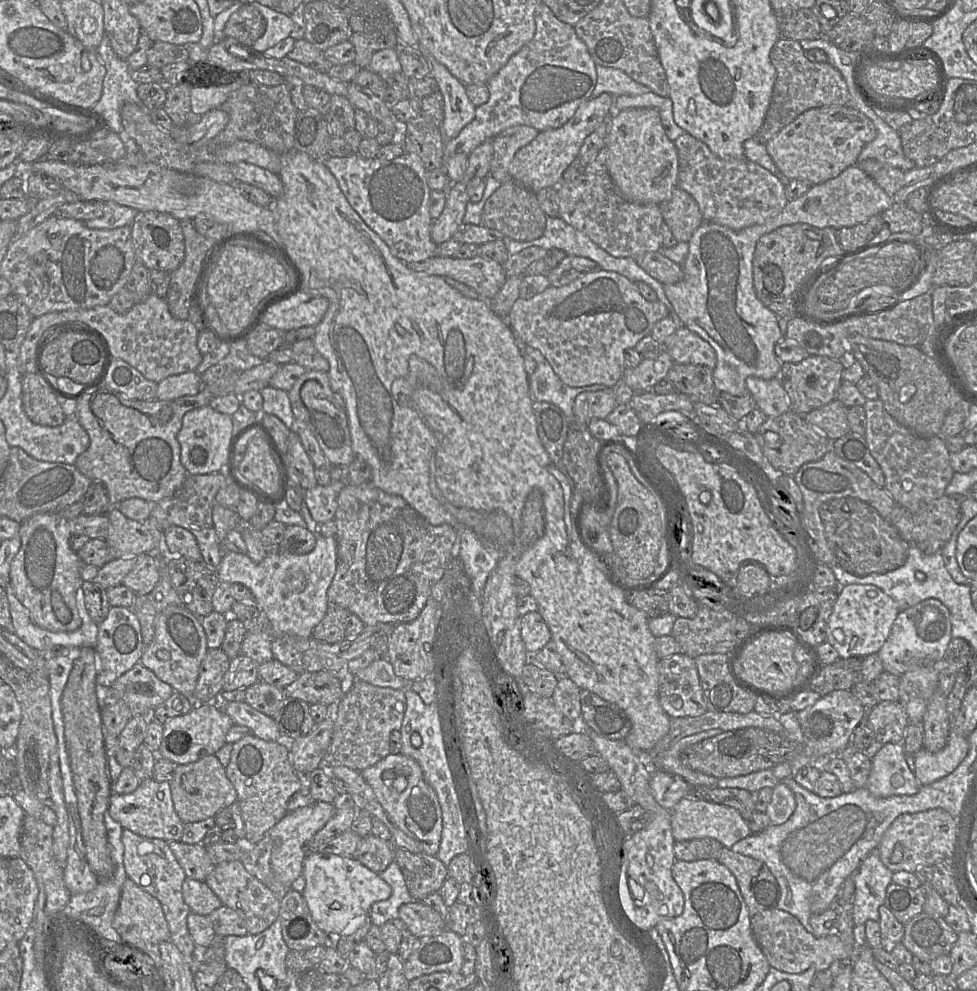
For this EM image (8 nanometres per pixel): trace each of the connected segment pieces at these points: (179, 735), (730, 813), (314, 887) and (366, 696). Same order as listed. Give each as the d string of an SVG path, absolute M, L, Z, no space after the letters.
M218 702L196 704L186 715L174 717L163 724L163 738L157 756L178 765L186 765L214 755L226 744L226 735L233 725L232 719L220 708Z
M695 796L682 798L671 811L672 833L675 841L710 837L719 841L725 848L731 848L736 842L752 833L748 821L735 808L700 800Z
M309 852L303 861L299 885L302 895L316 925L331 938L349 936L355 933L370 918L370 909L375 902L386 900L392 893L391 887L379 876L359 861L327 852Z
M362 680L347 683L347 691L338 704L328 763L362 771L388 756L391 753L390 735L394 730L400 731L406 708L404 690L376 686Z

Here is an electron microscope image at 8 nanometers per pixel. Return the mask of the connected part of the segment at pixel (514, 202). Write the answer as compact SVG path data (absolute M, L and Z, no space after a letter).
M509 179L501 184L486 201L482 211L482 226L497 230L505 237L527 242L540 238L546 227L546 214L538 204L536 193Z

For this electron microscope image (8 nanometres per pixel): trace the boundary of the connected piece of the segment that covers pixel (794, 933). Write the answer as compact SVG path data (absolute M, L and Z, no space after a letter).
M764 910L752 916L750 923L754 939L769 965L779 971L800 974L812 967L818 972L828 969L836 960L857 957L855 942L854 946L846 946L836 934L816 937L807 932L795 916L783 910Z

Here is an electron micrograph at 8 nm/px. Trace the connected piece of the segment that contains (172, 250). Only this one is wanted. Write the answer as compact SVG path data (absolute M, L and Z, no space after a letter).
M138 212L131 225L131 240L135 257L148 270L172 272L181 265L184 259L184 237L180 221L169 213Z

